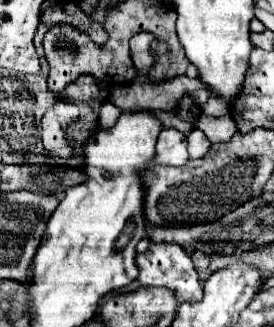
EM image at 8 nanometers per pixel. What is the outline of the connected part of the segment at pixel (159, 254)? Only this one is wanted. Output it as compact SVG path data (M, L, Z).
M150 244L144 254L136 256L138 266L138 282L142 288L148 286L162 286L174 292L174 298L182 302L198 302L202 298L202 284L198 280L198 272L190 260L190 256L176 244Z

